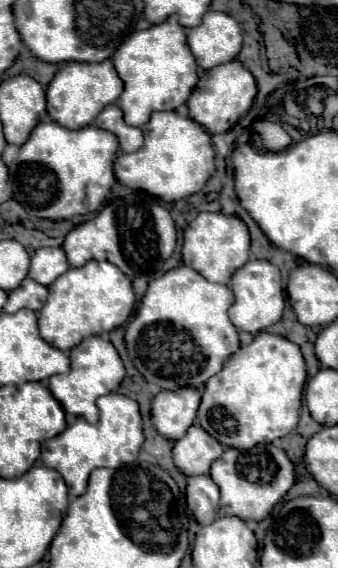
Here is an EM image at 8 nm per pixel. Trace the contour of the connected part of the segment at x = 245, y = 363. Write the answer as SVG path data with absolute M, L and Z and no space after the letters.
M263 331L249 345L239 347L227 365L205 383L197 415L199 425L221 445L235 449L251 449L259 443L285 437L297 427L305 379L305 359L299 345Z

